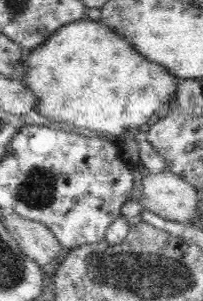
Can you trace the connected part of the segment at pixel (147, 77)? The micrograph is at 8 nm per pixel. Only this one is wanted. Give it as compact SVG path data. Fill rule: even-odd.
M86 19L65 24L63 27L57 29L57 31L53 31L53 34L49 35L41 45L37 45L37 47L33 47L33 49L29 49L26 53L23 53L19 65L21 67L20 75L23 76L23 79L20 80L21 84L27 86L27 88L33 92L33 96L35 96L35 107L33 107L33 111L46 117L51 123L65 123L65 125L73 125L95 133L109 134L110 136L114 136L116 140L118 140L120 136L127 137L134 134L137 129L143 127L147 122L150 122L153 116L158 116L162 111L167 109L171 101L174 100L175 91L177 89L177 86L175 86L177 78L167 72L163 66L149 62L149 59L145 58L145 56L141 56L127 40L115 34L115 32L105 26L105 24Z

